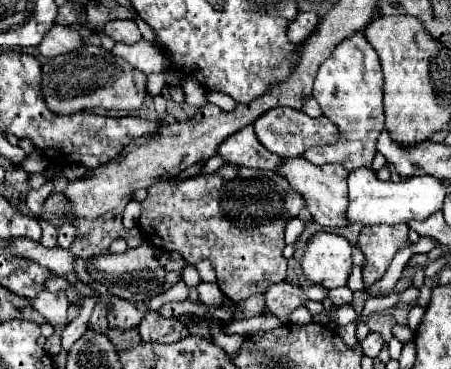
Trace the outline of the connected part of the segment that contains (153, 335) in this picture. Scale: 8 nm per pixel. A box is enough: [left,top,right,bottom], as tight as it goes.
[139,312,189,344]

